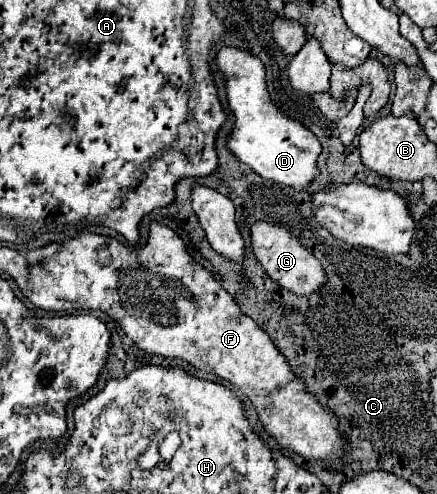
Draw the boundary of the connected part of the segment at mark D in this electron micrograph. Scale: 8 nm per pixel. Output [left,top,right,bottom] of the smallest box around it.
[217,48,321,190]

